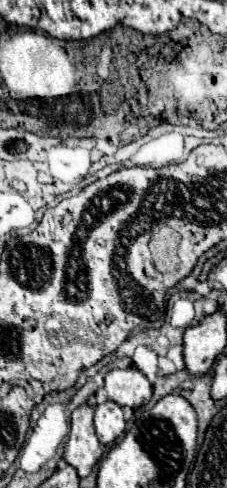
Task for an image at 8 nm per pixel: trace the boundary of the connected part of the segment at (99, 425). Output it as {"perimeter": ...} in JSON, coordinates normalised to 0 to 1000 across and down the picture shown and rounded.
{"perimeter":[[[485,820],[432,828],[414,848],[414,873],[423,873],[432,902],[449,910],[511,906],[555,881],[555,861],[529,828],[493,828]]]}

